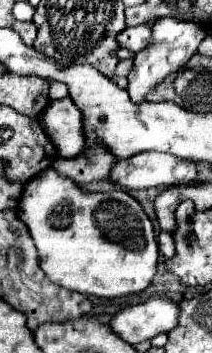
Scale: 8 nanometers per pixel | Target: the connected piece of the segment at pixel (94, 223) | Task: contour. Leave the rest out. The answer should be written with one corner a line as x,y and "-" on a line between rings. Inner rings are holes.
45,169
23,185
17,213
35,241
39,267
53,283
65,289
95,297
123,297
147,289
153,275
157,273
159,247
155,241
153,225
143,213
141,205
121,189
107,193
83,191
69,177
63,177
53,169

